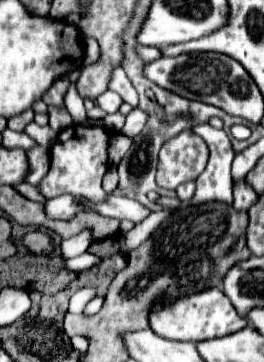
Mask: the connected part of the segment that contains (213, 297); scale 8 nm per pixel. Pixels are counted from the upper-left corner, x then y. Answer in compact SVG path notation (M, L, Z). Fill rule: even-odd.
M206 289L206 293L198 293L194 297L182 297L182 301L174 301L174 305L162 301L162 305L154 309L154 315L150 315L152 331L170 341L200 343L200 341L230 335L234 331L244 329L246 325L248 325L248 319L236 313L234 305L220 289Z

